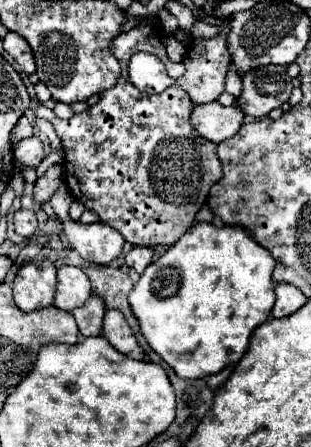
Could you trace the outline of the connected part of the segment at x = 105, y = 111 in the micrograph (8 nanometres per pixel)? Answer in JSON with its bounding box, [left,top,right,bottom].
[34,24,222,248]

